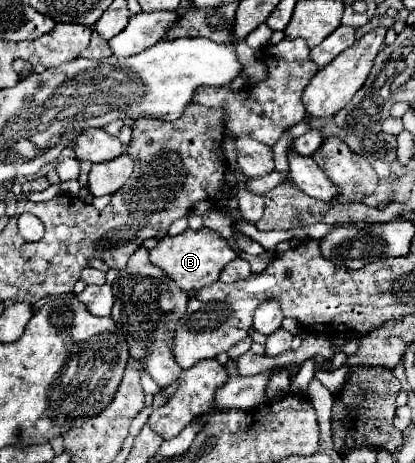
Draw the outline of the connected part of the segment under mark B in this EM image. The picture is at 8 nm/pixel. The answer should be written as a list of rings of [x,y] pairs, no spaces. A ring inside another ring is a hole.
[[[203,227],[201,231],[183,231],[175,237],[163,237],[151,253],[151,263],[161,267],[183,291],[197,291],[203,289],[219,279],[221,269],[237,257],[237,253],[227,245],[225,239],[221,239],[215,231]]]

